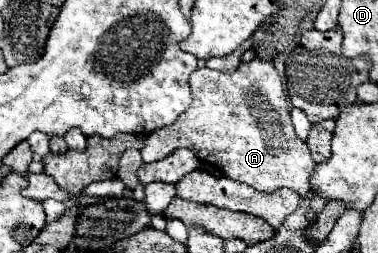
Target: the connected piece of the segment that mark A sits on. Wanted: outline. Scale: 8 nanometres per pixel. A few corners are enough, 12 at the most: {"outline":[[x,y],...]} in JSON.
{"outline":[[272,62],[198,68],[192,104],[146,136],[262,192],[316,166]]}

